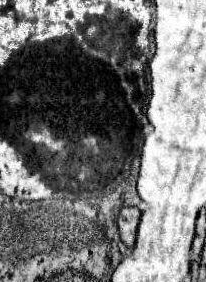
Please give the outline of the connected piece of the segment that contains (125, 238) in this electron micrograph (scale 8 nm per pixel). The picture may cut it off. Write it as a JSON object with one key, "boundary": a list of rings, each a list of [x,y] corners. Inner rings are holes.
{"boundary":[[[122,208],[118,214],[118,228],[120,228],[120,238],[122,242],[132,248],[136,242],[136,232],[140,224],[140,210],[138,208]]]}

